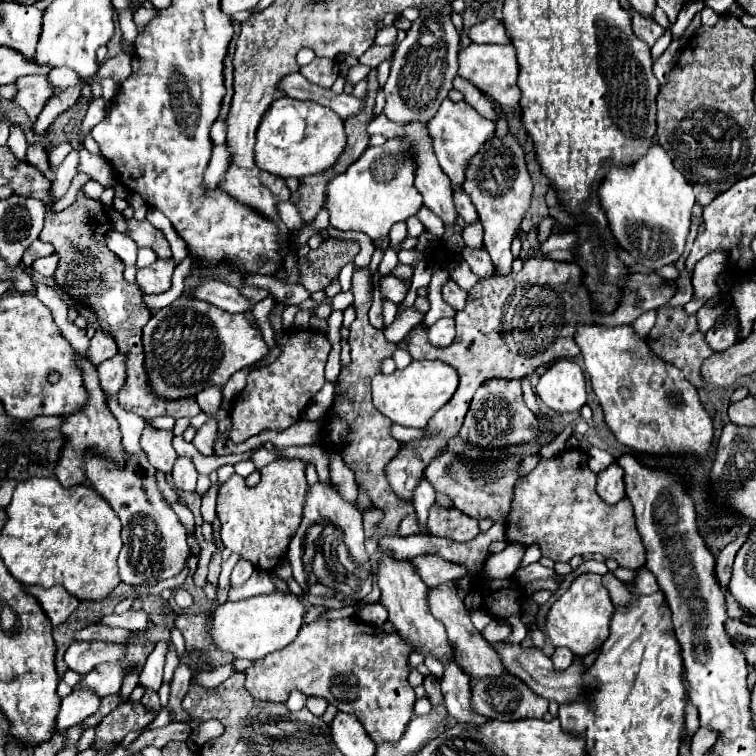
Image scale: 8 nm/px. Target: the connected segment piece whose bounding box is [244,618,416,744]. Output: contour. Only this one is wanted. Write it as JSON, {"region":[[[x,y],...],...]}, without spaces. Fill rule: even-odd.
{"region":[[[356,618],[316,620],[310,624],[304,624],[296,640],[284,650],[278,650],[260,660],[254,660],[254,664],[244,670],[246,674],[244,686],[252,698],[264,700],[264,702],[286,702],[290,692],[294,690],[300,690],[306,696],[326,698],[338,710],[354,714],[376,744],[396,742],[404,734],[408,720],[412,720],[414,716],[416,694],[414,694],[414,688],[408,684],[410,652],[412,648],[404,644],[400,636],[384,632],[384,628],[380,626],[372,626]]]}

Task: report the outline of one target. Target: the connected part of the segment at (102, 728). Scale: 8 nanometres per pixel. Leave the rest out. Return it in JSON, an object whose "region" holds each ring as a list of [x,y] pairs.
{"region":[[[124,702],[114,708],[96,728],[96,750],[108,748],[110,742],[120,742],[128,732],[142,730],[156,718],[156,712],[148,712],[142,702]]]}

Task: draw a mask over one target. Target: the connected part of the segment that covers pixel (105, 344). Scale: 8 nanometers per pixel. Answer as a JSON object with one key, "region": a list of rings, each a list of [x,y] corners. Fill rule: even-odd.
{"region":[[[98,328],[92,338],[92,346],[90,346],[90,362],[98,366],[104,360],[112,358],[116,352],[118,352],[118,348],[116,348],[116,342],[112,340],[112,336],[108,336],[108,332]]]}

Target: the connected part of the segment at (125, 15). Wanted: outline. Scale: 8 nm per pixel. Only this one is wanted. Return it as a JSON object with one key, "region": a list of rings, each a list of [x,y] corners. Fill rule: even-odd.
{"region":[[[124,10],[118,14],[118,20],[120,20],[120,30],[124,34],[124,40],[132,46],[136,42],[136,36],[138,36],[138,30],[134,26],[134,20],[132,20],[132,12],[130,10]]]}

